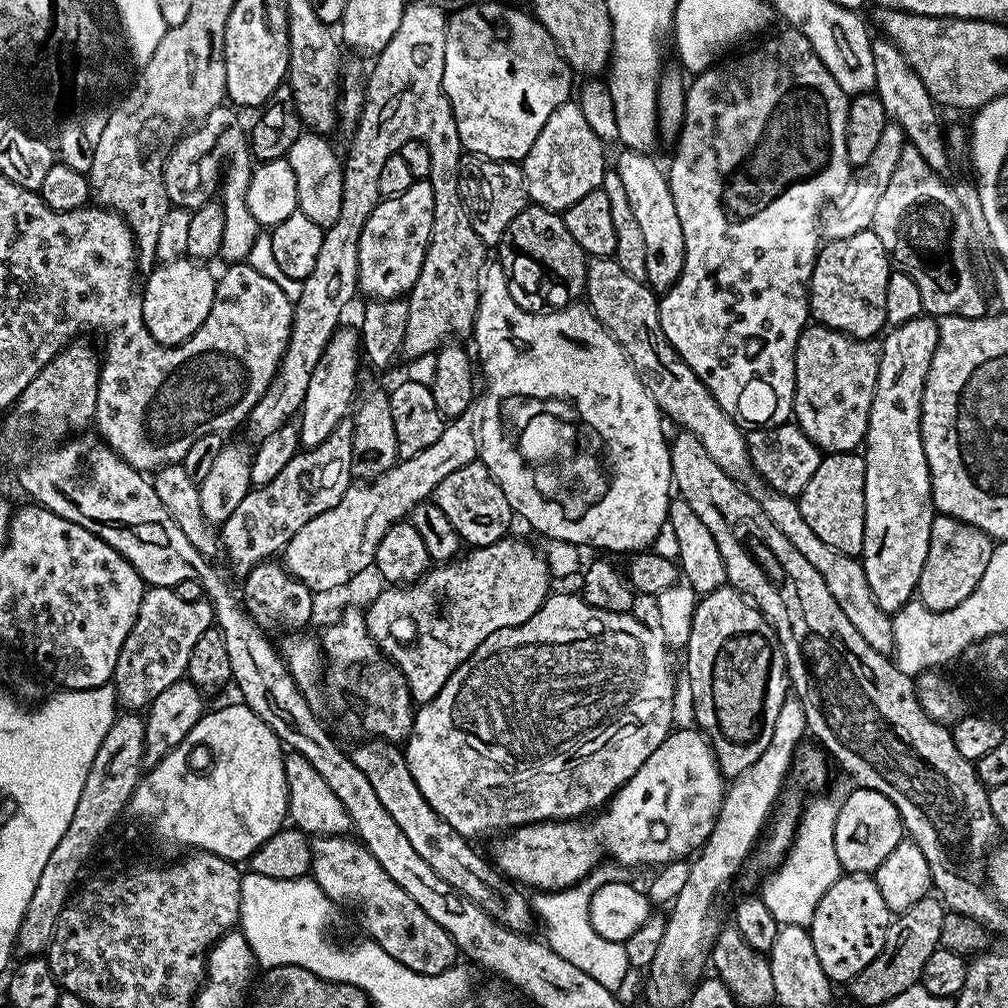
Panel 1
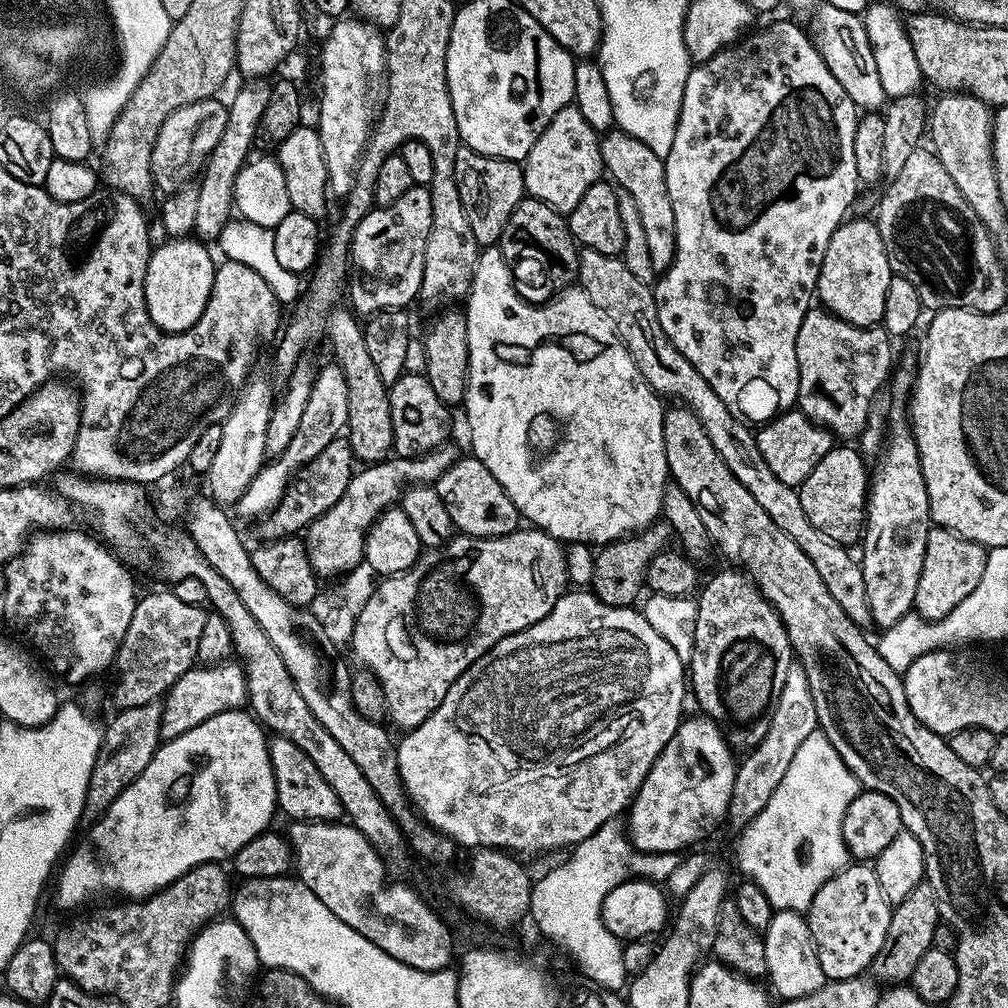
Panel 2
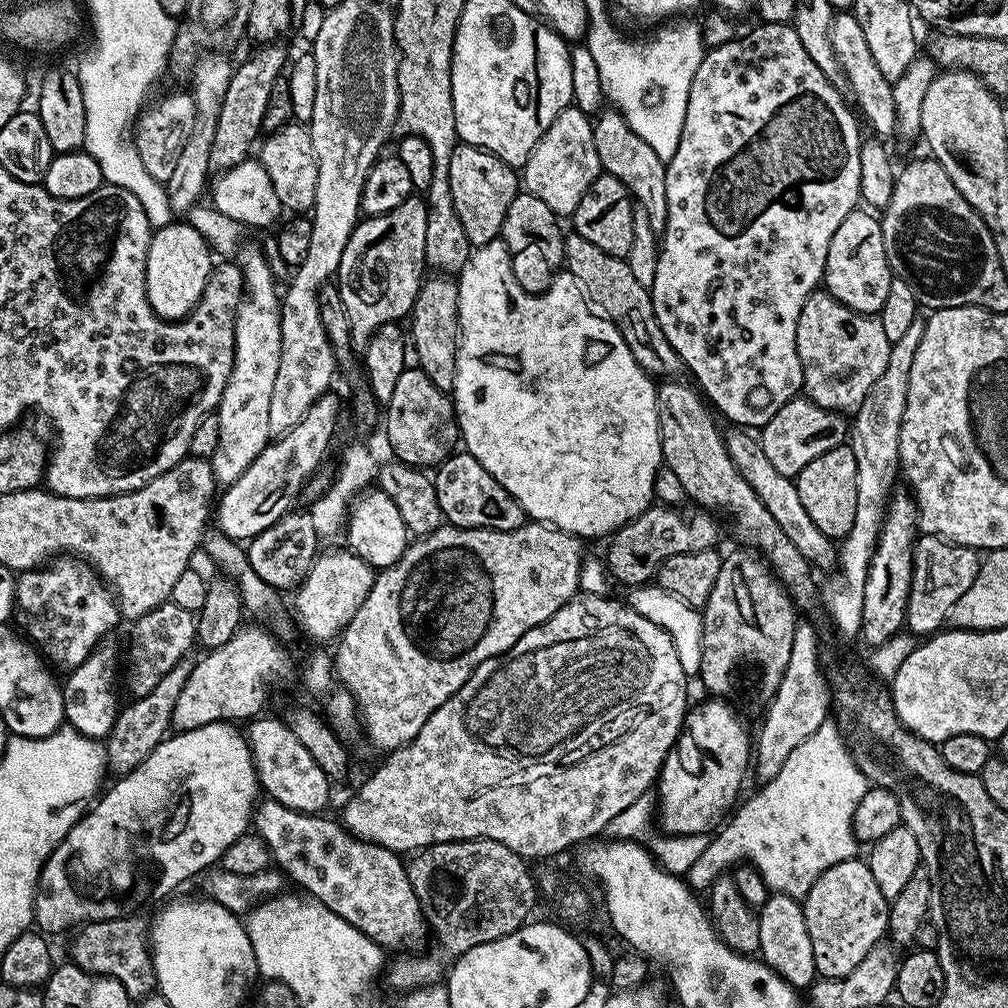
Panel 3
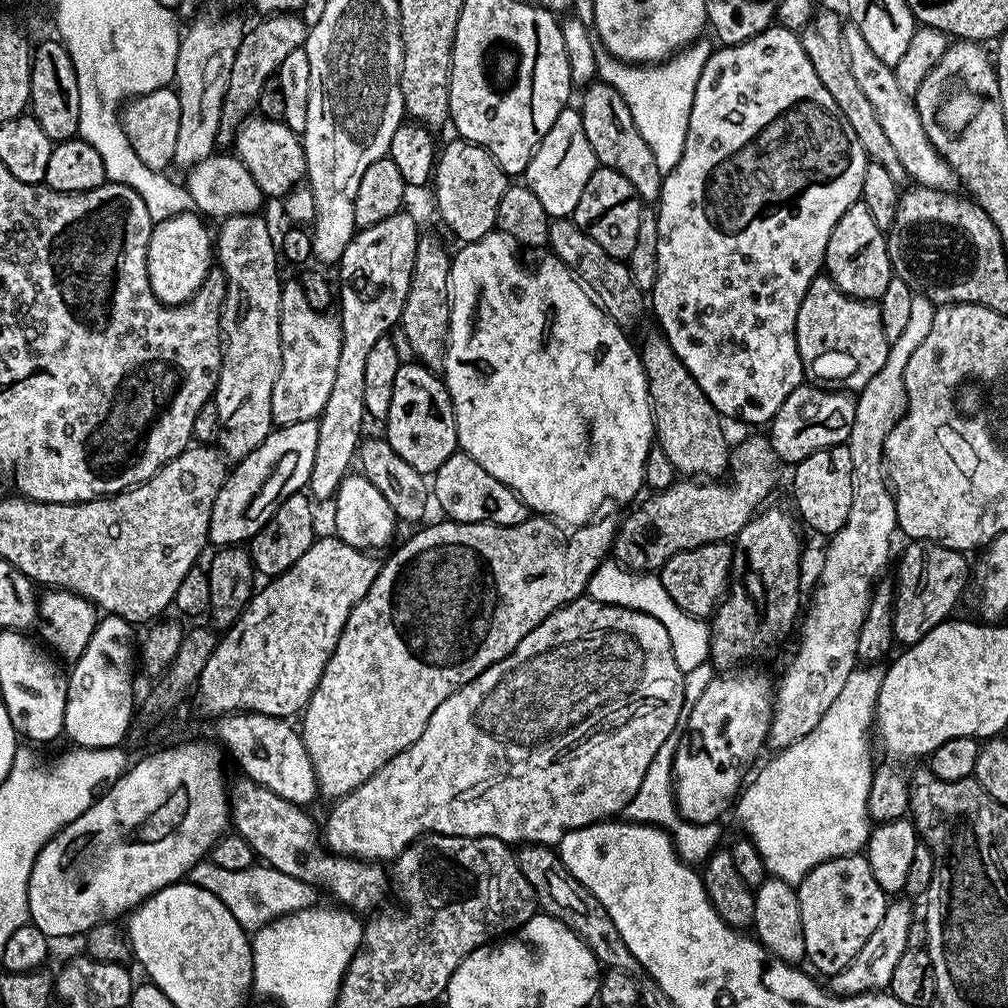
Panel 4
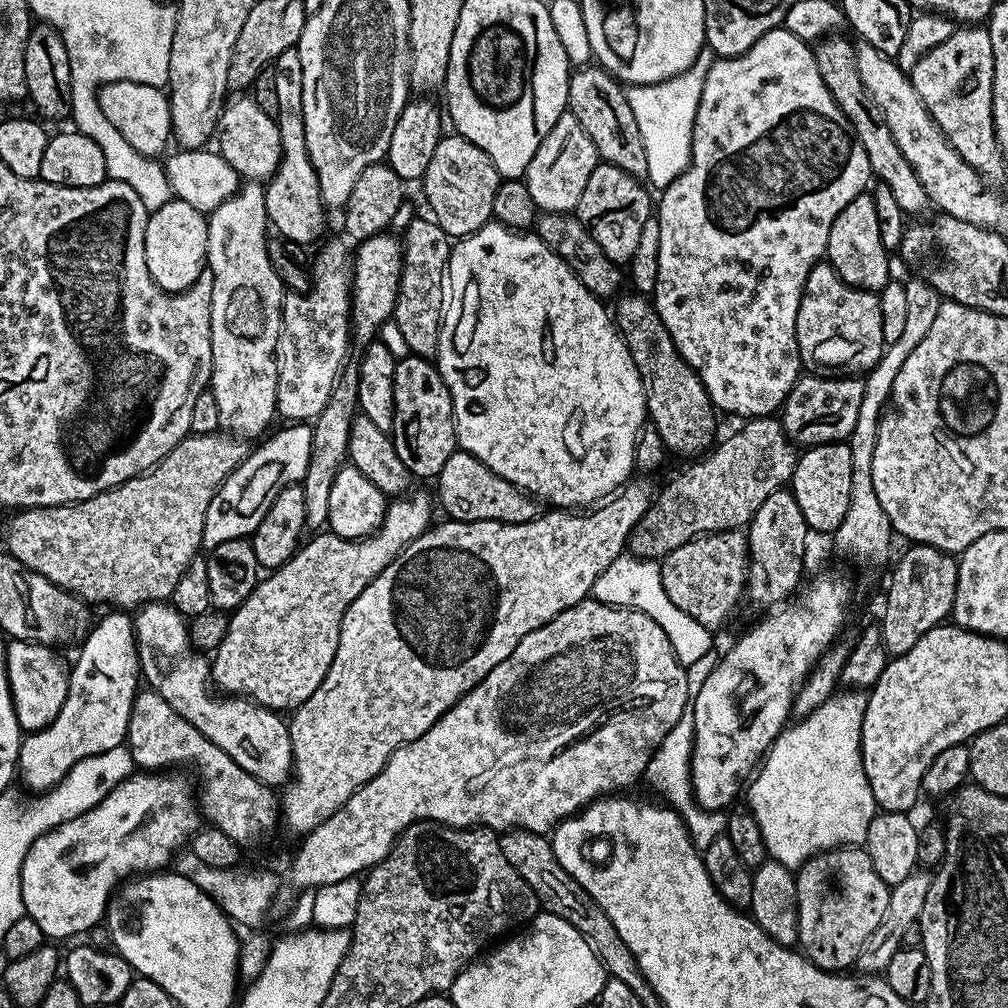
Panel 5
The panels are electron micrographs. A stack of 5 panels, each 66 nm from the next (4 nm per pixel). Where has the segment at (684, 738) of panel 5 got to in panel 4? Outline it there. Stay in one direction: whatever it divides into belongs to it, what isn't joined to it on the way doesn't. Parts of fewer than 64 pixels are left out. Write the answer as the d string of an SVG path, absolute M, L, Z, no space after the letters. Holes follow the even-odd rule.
M675 735L662 742L658 754L654 754L654 762L650 762L649 769L642 777L642 786L638 786L638 794L630 798L630 802L623 810L625 817L629 816L632 824L646 824L663 830L672 837L672 845L680 855L680 859L693 866L703 865L712 857L713 852L721 847L719 823L695 824L683 816L676 806L676 786L673 768L675 766L676 746L678 740Z

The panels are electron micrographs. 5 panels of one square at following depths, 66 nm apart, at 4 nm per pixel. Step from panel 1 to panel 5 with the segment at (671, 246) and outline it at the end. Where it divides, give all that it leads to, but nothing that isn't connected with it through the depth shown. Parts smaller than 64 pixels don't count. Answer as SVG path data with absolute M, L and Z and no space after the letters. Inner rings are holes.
M599 66L577 67L568 78L567 111L582 122L582 130L594 142L596 155L603 163L618 166L618 170L626 170L637 178L647 177L646 146L642 142L642 130L638 130L638 118L630 110L627 91L611 72Z

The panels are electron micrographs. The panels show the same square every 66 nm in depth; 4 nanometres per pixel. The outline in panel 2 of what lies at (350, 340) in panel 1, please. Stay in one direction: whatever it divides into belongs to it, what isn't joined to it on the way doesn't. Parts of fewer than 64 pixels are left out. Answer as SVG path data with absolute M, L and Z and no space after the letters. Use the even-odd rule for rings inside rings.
M328 362L324 369L321 367L317 371L310 398L306 402L306 410L302 410L302 422L298 422L298 430L294 438L290 438L290 446L286 446L286 450L282 450L280 456L265 463L234 505L235 511L240 511L244 516L263 518L275 510L297 470L306 462L318 458L318 454L322 454L322 450L326 450L326 446L330 446L330 442L345 431L347 423L346 378L336 363Z

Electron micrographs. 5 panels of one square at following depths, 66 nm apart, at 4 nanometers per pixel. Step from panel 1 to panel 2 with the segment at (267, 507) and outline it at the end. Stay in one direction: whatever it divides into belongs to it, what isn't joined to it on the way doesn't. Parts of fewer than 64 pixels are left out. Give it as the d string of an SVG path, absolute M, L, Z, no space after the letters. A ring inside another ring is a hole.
M347 439L332 440L330 446L326 446L326 450L318 454L318 458L306 462L297 470L288 483L288 489L282 494L278 506L259 521L259 539L267 542L303 533L309 524L314 523L322 514L326 514L326 510L330 510L330 506L334 506L334 502L342 498L342 494L346 494L346 486L354 475L352 464L354 465L354 457Z

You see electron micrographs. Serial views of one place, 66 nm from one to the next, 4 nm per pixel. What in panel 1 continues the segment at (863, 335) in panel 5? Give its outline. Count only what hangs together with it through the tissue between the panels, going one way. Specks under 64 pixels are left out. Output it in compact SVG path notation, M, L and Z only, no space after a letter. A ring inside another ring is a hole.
M815 322L809 323L800 333L792 416L821 453L854 452L863 445L868 434L879 365L880 344L875 339L859 340Z

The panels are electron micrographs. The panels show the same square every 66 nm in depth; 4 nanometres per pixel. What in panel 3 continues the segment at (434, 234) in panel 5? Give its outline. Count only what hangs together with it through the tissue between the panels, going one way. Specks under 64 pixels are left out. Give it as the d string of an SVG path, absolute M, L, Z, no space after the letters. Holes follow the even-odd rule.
M432 274L421 283L420 292L410 313L410 335L418 348L419 368L438 386L438 390L451 393L456 377L456 345L460 339L457 281L444 274Z

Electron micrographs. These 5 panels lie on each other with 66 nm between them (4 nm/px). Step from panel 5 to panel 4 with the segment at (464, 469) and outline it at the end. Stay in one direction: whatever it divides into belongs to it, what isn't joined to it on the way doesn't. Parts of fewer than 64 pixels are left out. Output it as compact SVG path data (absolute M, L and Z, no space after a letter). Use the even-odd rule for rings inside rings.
M456 451L431 477L430 492L440 503L443 515L449 520L455 520L465 526L483 526L485 524L497 524L498 526L514 526L529 519L530 509L520 500L520 496L510 486L498 482L474 458L470 458L465 452Z

